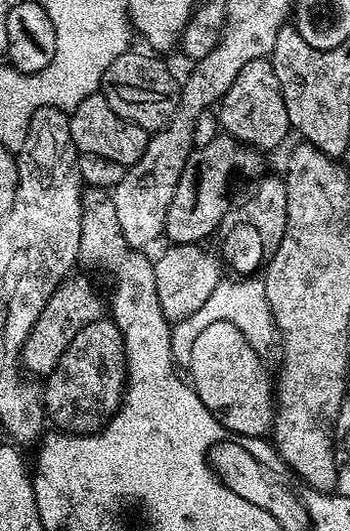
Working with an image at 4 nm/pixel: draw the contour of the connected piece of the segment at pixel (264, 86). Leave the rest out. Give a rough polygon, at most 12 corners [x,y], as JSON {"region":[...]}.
{"region":[[250,60],[218,103],[227,137],[267,152],[290,134],[278,76]]}

